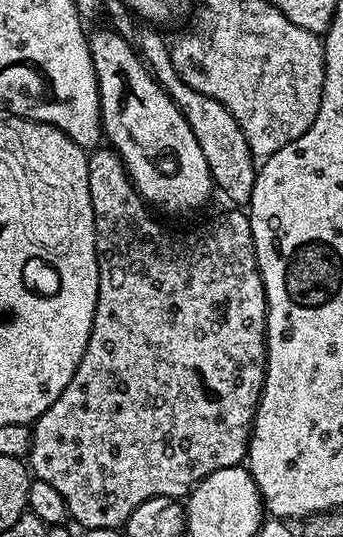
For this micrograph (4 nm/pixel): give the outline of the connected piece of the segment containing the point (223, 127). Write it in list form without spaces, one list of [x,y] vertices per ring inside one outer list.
[[[145,25],[145,28],[138,33],[137,39],[135,38],[136,50],[158,85],[175,101],[175,105],[179,109],[179,113],[183,113],[187,125],[191,125],[191,133],[195,133],[195,141],[199,141],[199,149],[203,149],[203,157],[207,157],[207,165],[216,190],[222,191],[233,202],[230,204],[248,204],[251,189],[255,189],[258,164],[247,145],[247,139],[243,137],[243,129],[239,129],[239,121],[235,121],[233,114],[223,104],[191,89],[191,85],[187,85],[183,81],[183,77],[179,77],[179,73],[175,73],[169,53],[170,44],[167,39],[165,43],[164,37],[152,29],[157,30],[152,26]]]

